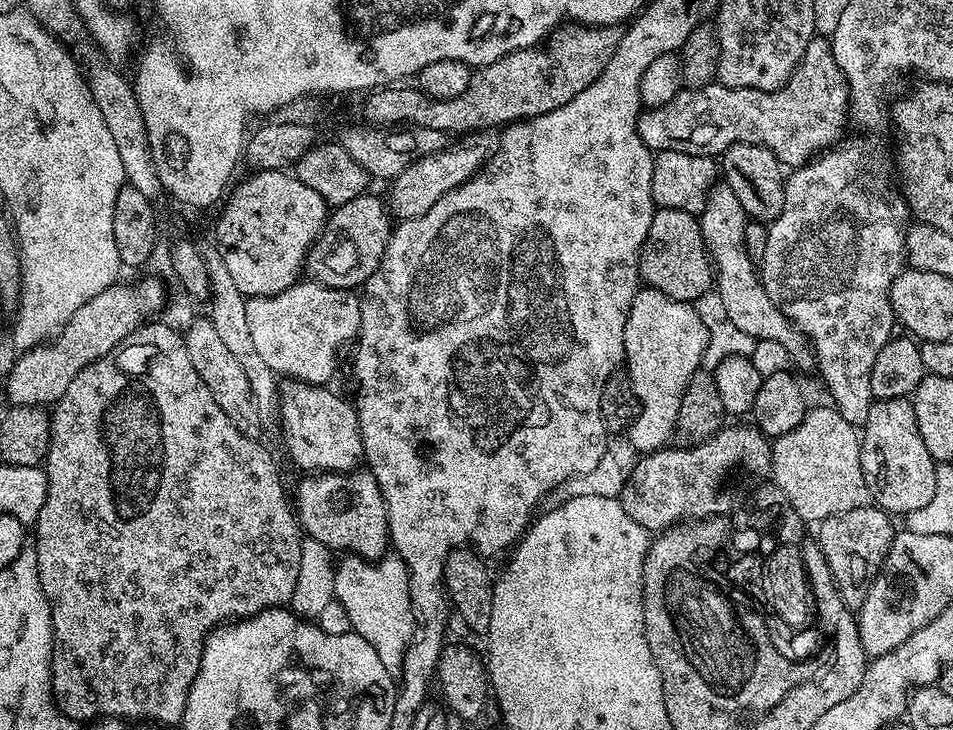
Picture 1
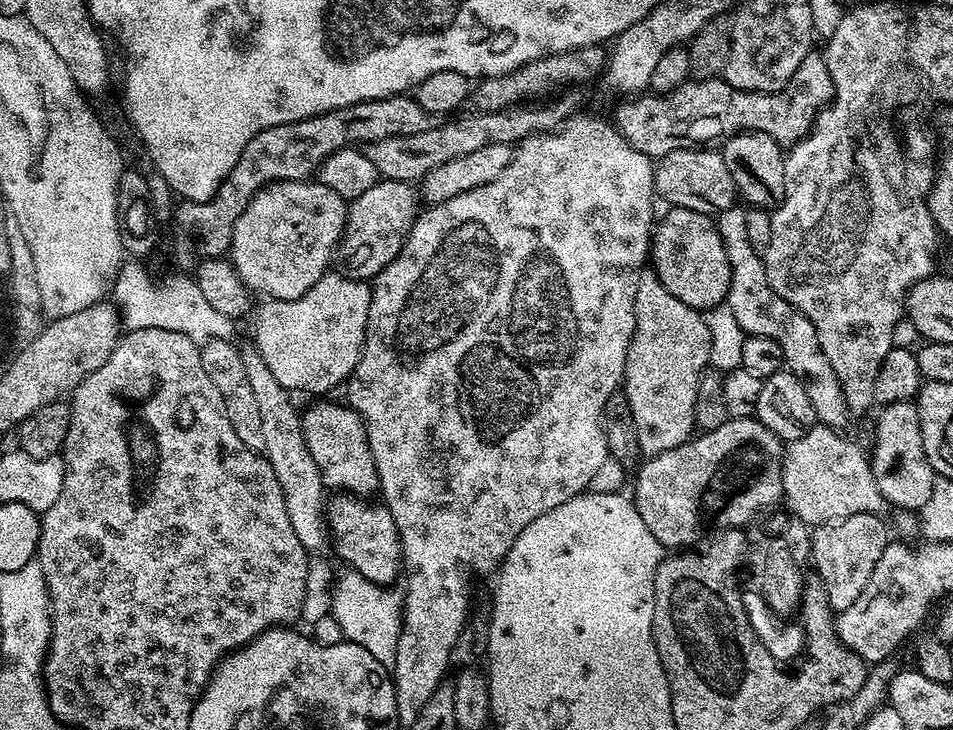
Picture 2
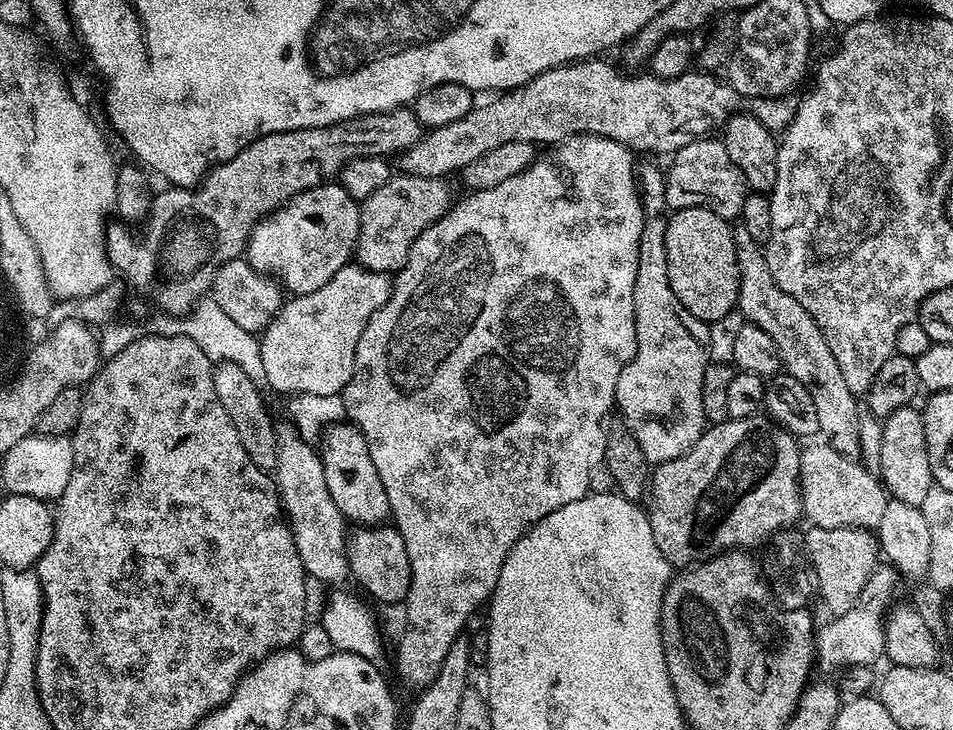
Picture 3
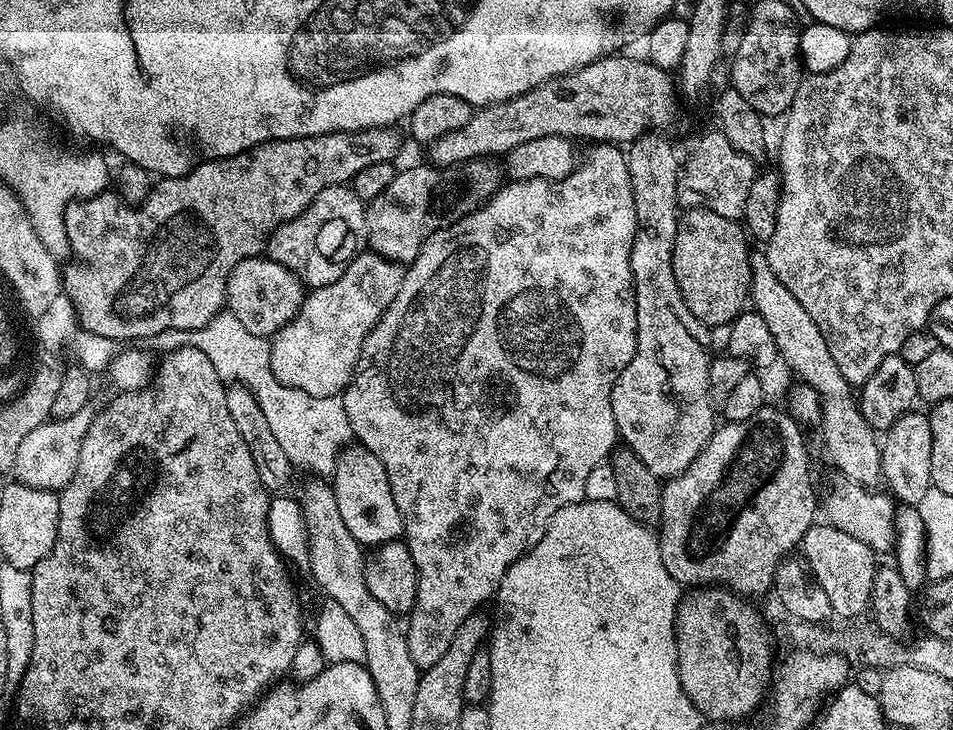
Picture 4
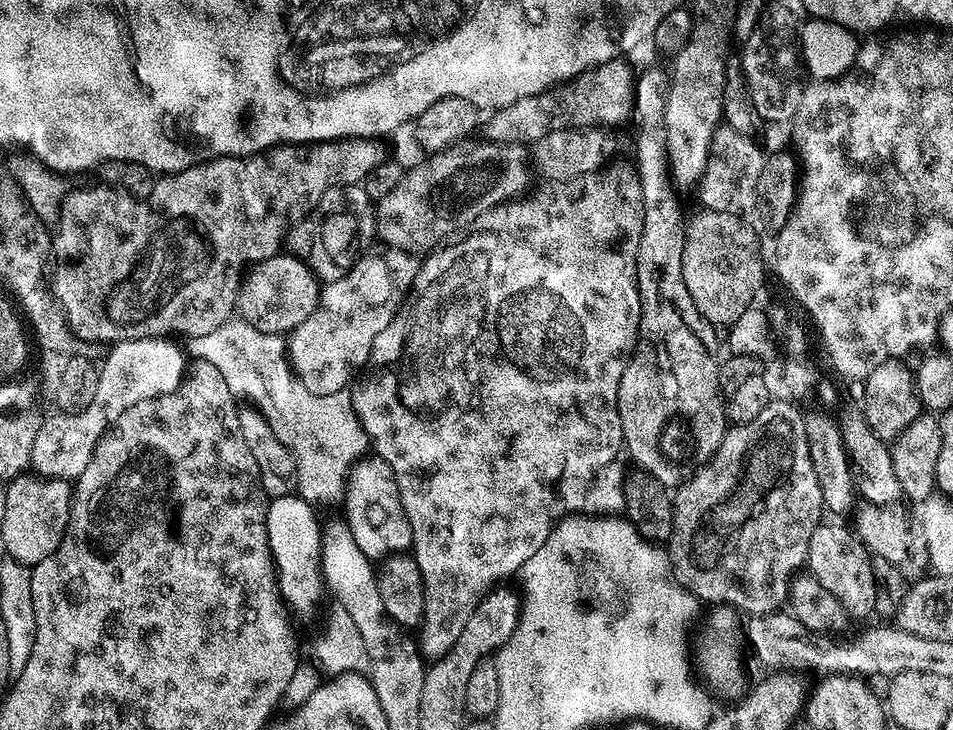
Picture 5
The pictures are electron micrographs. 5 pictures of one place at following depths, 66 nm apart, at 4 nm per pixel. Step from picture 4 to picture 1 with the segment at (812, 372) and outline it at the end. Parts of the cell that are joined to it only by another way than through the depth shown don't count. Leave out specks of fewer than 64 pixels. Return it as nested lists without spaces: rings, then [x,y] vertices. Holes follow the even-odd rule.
[[[720,182],[713,187],[708,195],[708,205],[698,213],[702,236],[708,247],[708,254],[712,257],[714,269],[714,291],[721,296],[730,321],[734,322],[738,330],[752,335],[756,340],[782,342],[790,354],[793,365],[802,371],[813,371],[816,368],[816,354],[812,345],[806,342],[806,337],[774,302],[770,302],[770,294],[764,292],[760,281],[757,261],[746,254],[746,226],[750,223],[746,210],[742,210],[742,202],[738,202],[734,190]]]

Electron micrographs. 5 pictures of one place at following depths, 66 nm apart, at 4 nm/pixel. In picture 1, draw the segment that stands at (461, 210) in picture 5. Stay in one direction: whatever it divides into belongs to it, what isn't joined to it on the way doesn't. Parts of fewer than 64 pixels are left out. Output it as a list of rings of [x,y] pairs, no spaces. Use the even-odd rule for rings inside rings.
[[[365,194],[331,209],[328,222],[308,252],[306,272],[311,279],[331,288],[356,290],[363,286],[378,270],[382,254],[394,227],[390,208],[383,199]]]

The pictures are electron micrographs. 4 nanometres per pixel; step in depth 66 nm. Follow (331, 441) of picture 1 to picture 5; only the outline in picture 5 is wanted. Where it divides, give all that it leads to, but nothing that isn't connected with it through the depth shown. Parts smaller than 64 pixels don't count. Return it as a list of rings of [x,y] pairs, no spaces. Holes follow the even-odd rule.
[[[361,458],[357,460],[355,464],[353,464],[352,473],[348,476],[348,485],[344,487],[344,499],[342,501],[342,509],[344,508],[344,516],[346,519],[348,519],[346,520],[346,526],[350,530],[350,534],[353,535],[355,545],[357,545],[358,548],[362,550],[362,554],[364,554],[366,558],[371,562],[383,562],[391,556],[407,553],[409,549],[411,549],[412,531],[410,530],[410,522],[406,518],[406,510],[402,506],[402,498],[400,497],[400,491],[398,490],[398,486],[396,485],[396,479],[394,478],[394,474],[392,473],[392,467],[389,466],[387,462],[379,458],[371,458],[372,460],[368,459],[369,458]]]

